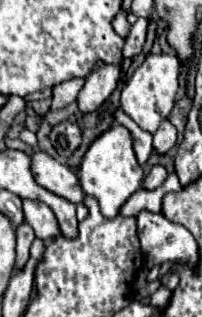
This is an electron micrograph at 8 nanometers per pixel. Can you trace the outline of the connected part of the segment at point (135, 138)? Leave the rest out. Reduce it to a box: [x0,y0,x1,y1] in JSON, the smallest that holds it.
[116,110,152,164]

